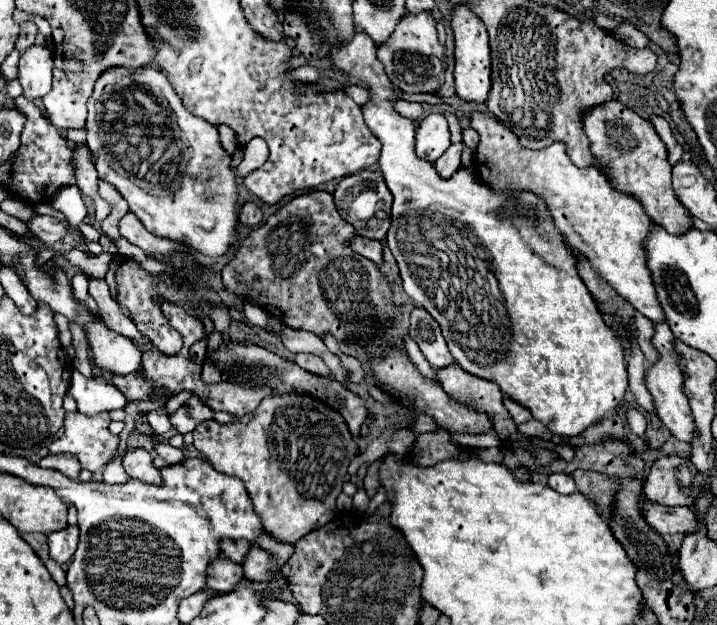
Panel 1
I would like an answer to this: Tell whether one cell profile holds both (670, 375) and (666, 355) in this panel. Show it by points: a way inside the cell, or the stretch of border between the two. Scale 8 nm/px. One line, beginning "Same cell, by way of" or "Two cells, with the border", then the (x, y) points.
Same cell, by way of (667, 365)

